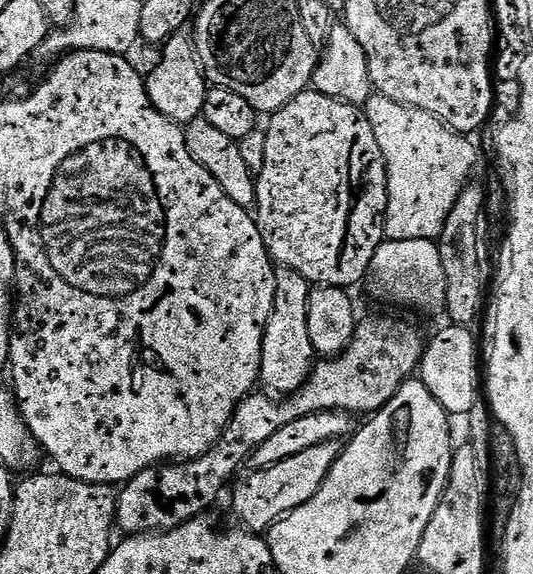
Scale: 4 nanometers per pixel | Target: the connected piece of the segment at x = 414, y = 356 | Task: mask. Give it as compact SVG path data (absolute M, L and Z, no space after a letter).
M367 318L358 323L355 328L355 338L347 346L342 354L337 354L333 358L319 360L314 363L314 369L307 378L307 382L286 400L280 400L270 393L253 392L235 410L235 415L231 417L231 423L227 425L219 441L209 452L205 452L196 458L186 460L171 460L166 464L150 466L147 470L141 471L137 477L131 479L118 491L118 506L116 508L117 526L124 535L150 534L160 530L172 530L189 520L206 515L207 510L219 498L219 493L232 485L231 477L235 474L235 469L239 465L246 463L250 459L251 453L277 428L285 428L285 424L290 424L301 416L309 416L313 412L329 412L330 410L344 410L356 416L370 416L376 414L382 406L389 404L393 396L405 384L409 378L416 377L417 371L423 365L423 352L425 349L425 338L419 335L419 330L415 326L410 326L407 322L398 322L395 318Z

